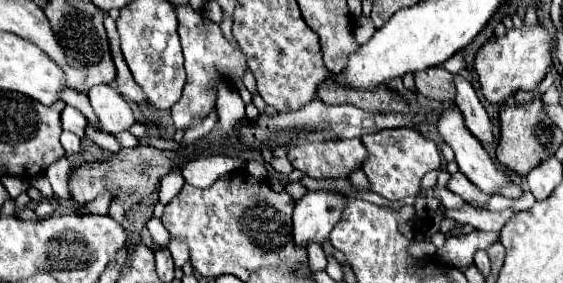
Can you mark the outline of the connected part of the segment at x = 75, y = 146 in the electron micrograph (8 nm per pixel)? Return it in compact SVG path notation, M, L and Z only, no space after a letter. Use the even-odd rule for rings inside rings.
M64 131L64 133L60 135L60 143L62 143L62 147L66 149L68 155L70 155L70 153L78 153L80 147L82 147L80 139L78 139L74 133L68 133L68 131Z

